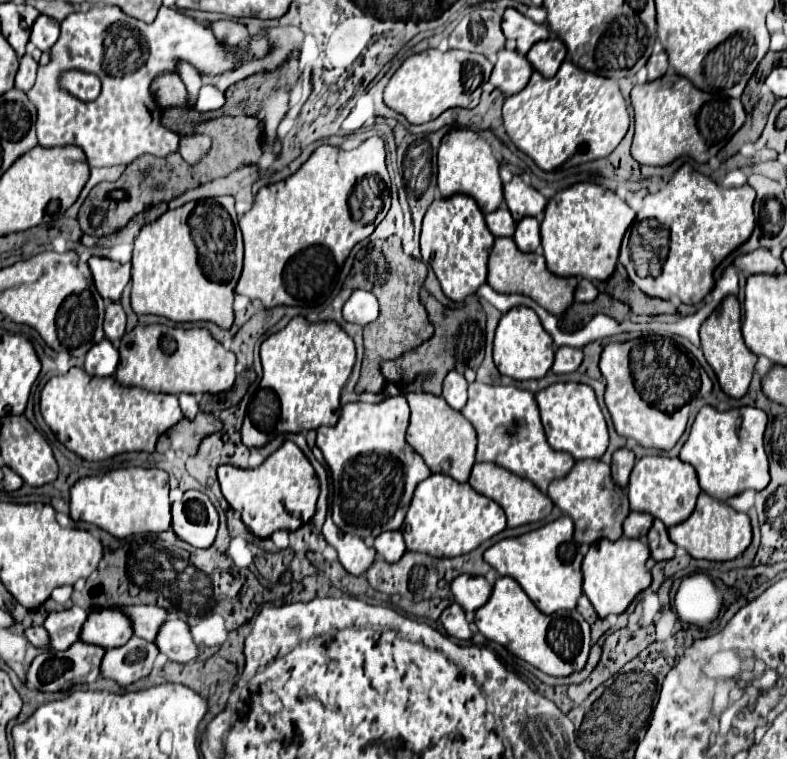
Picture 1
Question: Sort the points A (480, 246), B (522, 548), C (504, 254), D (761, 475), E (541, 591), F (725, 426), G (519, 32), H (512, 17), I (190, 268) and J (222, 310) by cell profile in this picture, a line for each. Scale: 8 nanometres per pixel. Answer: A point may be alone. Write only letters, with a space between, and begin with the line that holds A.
A
B E
C
D F
G H
I J

